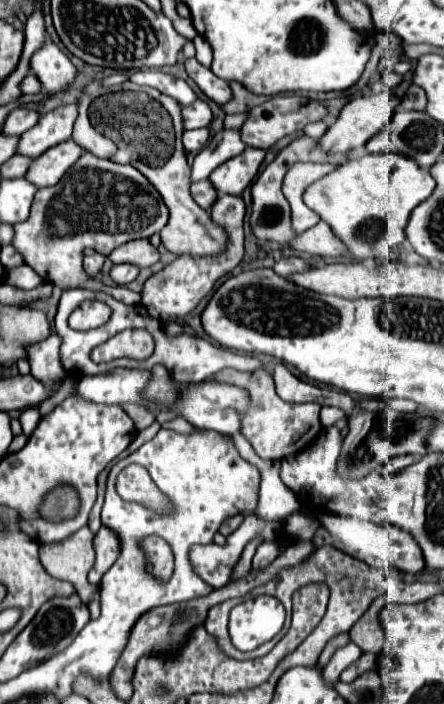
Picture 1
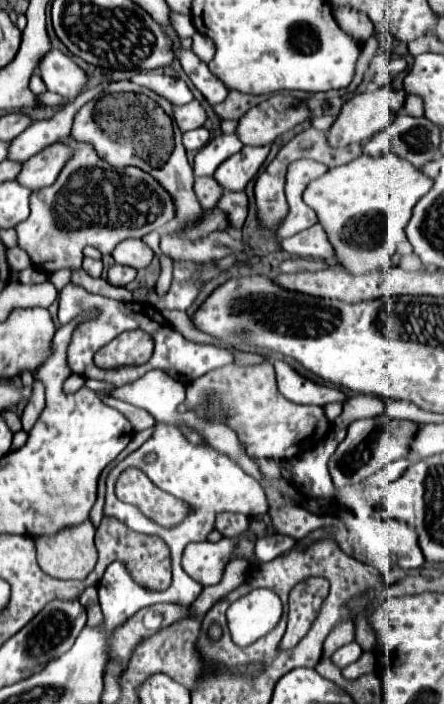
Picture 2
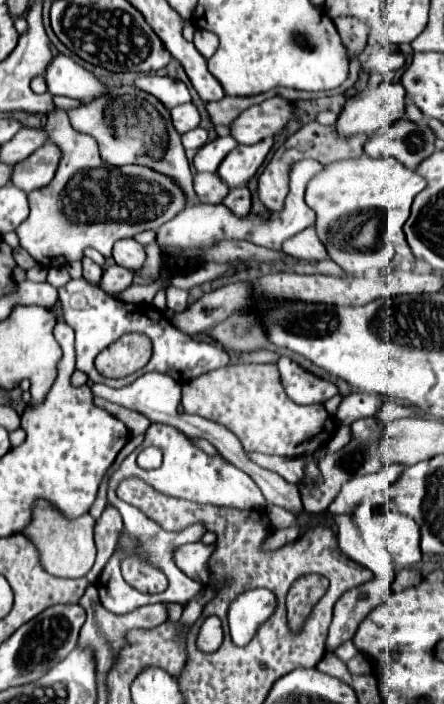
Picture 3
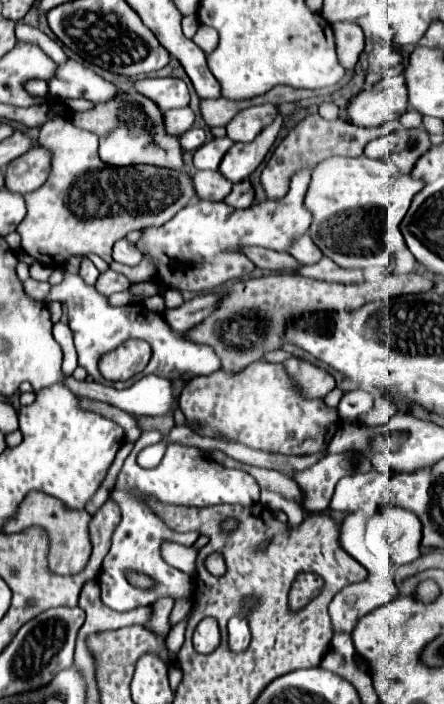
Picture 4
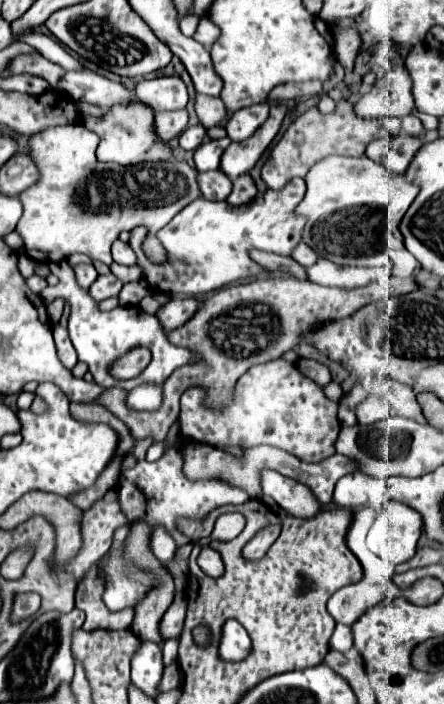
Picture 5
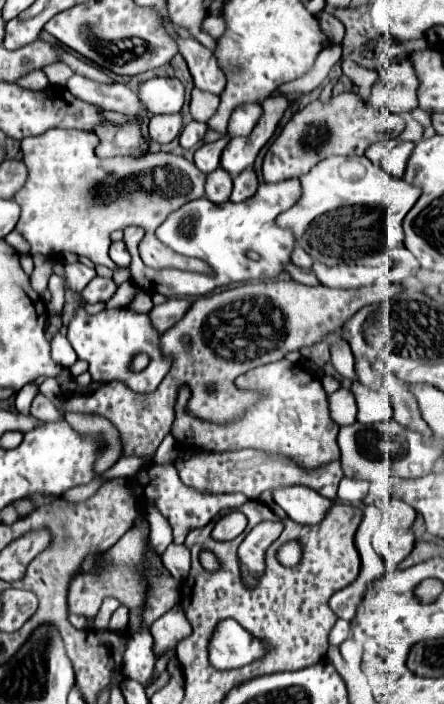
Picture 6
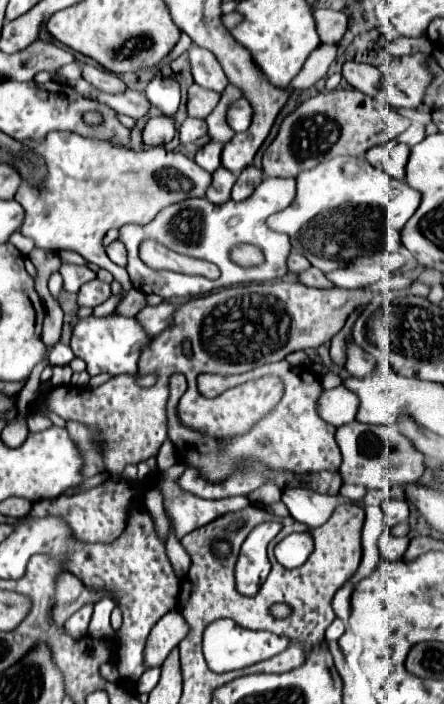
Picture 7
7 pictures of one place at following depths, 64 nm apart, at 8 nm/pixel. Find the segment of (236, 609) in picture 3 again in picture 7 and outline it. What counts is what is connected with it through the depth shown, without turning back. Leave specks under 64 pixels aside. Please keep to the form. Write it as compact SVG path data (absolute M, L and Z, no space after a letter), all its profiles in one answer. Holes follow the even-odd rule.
M216 620L208 624L202 634L202 652L204 652L208 668L214 672L228 672L230 668L252 666L252 662L272 658L289 645L290 640L286 637L277 637L266 630L246 630L232 620Z

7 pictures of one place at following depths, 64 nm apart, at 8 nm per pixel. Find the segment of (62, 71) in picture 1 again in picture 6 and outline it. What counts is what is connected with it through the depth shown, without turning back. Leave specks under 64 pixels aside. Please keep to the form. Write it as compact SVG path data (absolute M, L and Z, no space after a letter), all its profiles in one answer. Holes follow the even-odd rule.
M74 74L66 88L80 100L96 104L104 110L114 110L114 112L122 112L126 116L136 116L142 112L140 106L140 98L136 92L132 92L128 86L124 84L98 84L90 78L78 76Z

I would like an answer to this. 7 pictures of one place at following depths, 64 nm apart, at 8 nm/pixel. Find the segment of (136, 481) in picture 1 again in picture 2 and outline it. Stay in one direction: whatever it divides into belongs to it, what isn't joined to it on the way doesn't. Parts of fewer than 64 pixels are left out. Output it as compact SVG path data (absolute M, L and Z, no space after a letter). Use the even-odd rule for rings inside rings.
M126 470L118 478L116 496L122 502L138 506L142 514L146 514L148 518L152 518L164 528L172 528L180 524L192 512L192 508L184 500L152 486L152 482L144 478L140 470Z

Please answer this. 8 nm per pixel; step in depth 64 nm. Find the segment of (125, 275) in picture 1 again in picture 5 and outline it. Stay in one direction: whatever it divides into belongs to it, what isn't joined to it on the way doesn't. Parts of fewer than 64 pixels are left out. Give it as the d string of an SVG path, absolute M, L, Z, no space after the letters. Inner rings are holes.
M108 274L108 276L98 276L96 282L88 288L88 294L92 294L96 302L100 302L100 300L116 296L120 288L122 288L122 282L114 274Z

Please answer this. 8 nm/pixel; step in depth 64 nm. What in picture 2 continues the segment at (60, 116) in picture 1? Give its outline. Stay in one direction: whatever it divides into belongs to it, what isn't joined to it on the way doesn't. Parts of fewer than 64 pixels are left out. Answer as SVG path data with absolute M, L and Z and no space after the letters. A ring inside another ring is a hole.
M80 94L76 100L66 104L62 110L58 110L52 118L32 122L18 138L14 138L8 146L8 160L14 162L26 162L46 146L60 142L66 138L72 130L72 118L78 112L80 106L84 106L90 98L86 94Z

